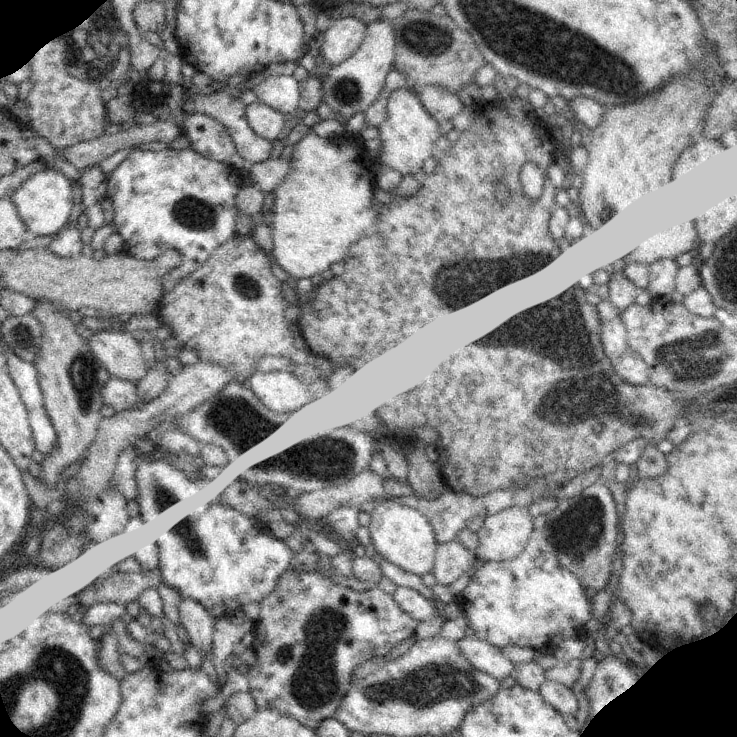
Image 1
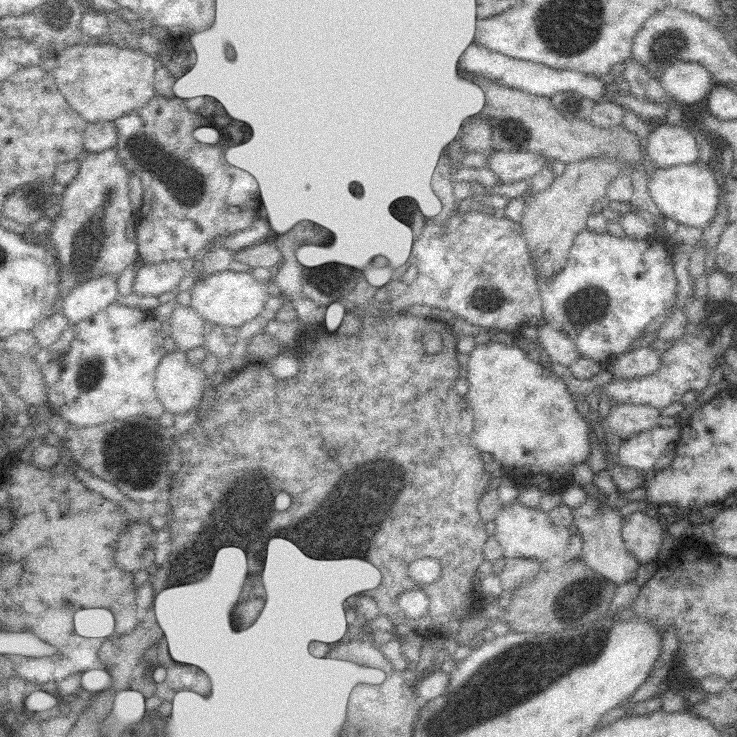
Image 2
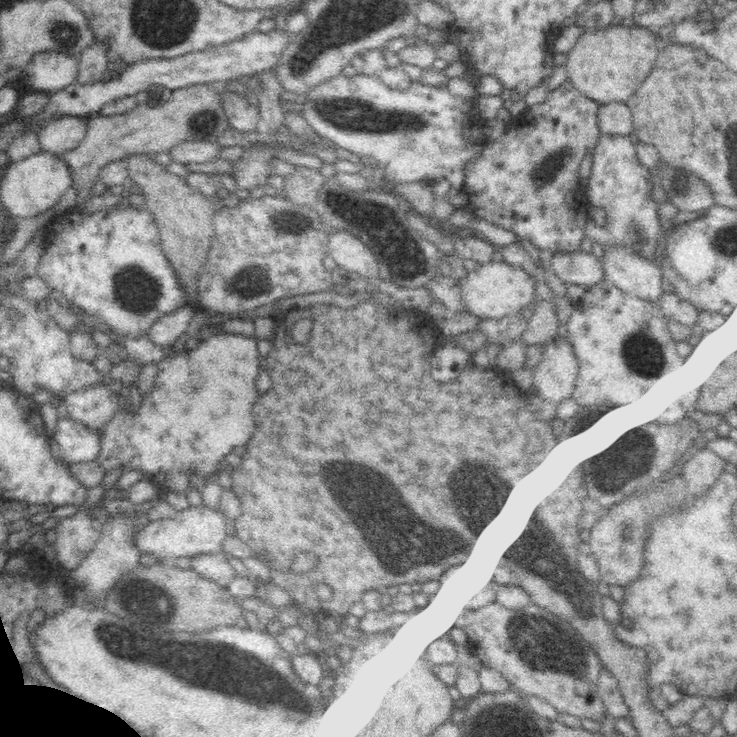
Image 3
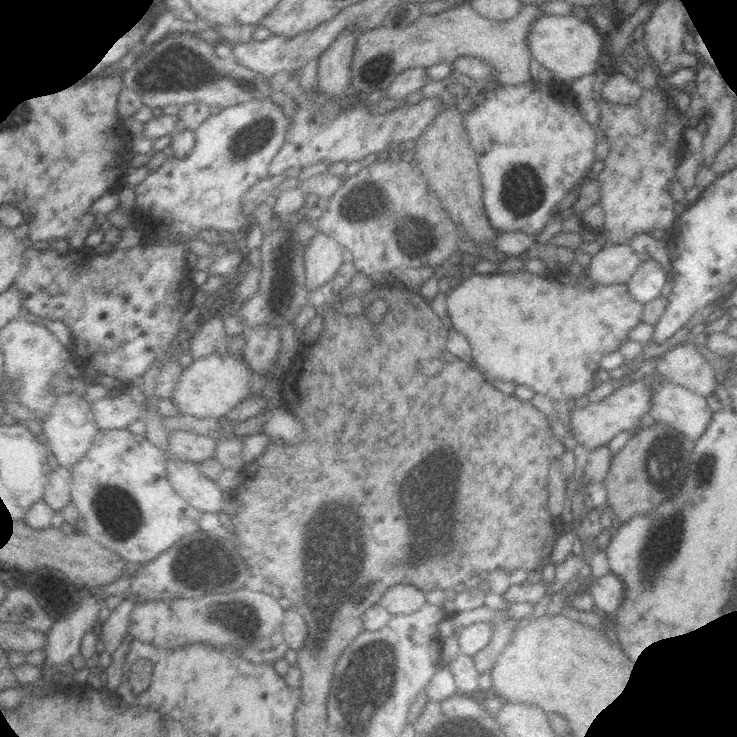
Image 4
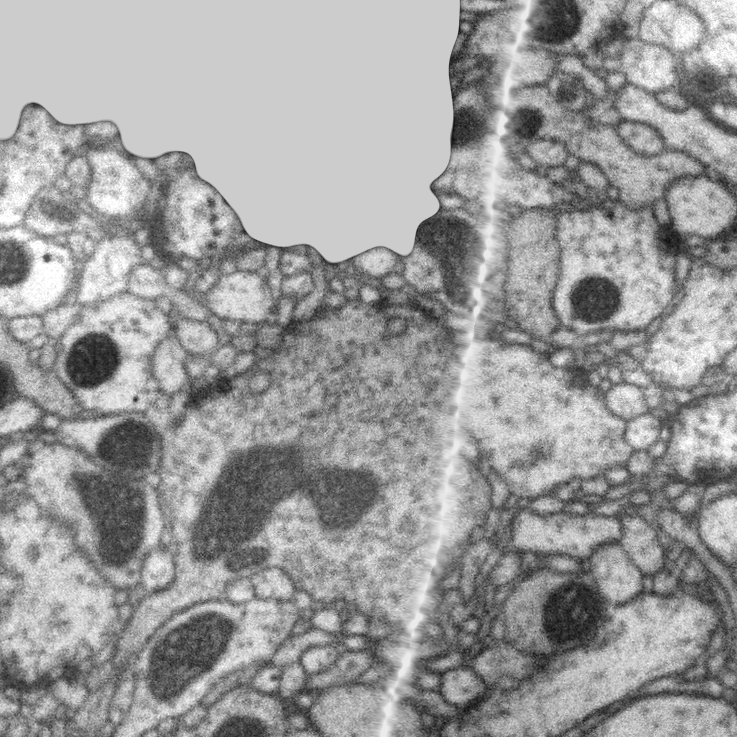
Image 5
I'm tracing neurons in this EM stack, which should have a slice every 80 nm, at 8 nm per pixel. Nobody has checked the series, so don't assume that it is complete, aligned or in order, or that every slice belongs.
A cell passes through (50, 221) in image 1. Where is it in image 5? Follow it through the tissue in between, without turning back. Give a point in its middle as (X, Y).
(699, 206)

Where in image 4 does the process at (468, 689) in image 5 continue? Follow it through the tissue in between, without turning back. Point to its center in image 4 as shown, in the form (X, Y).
(606, 592)

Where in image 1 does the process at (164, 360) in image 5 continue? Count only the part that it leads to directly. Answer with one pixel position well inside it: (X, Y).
(504, 533)

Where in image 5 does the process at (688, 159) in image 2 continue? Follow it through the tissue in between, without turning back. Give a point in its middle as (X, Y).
(644, 140)

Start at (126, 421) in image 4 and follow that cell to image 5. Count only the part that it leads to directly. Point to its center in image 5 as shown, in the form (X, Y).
(147, 283)

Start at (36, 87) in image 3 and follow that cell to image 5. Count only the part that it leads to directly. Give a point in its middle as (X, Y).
(652, 69)

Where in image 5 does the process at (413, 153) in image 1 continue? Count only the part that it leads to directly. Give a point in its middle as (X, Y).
(575, 537)

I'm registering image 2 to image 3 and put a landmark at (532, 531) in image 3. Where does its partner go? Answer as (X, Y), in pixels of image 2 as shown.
(216, 515)

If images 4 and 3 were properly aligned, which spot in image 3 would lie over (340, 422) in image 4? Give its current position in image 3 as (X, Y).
(407, 382)

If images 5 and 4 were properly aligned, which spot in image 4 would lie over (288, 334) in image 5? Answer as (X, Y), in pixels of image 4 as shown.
(280, 392)

